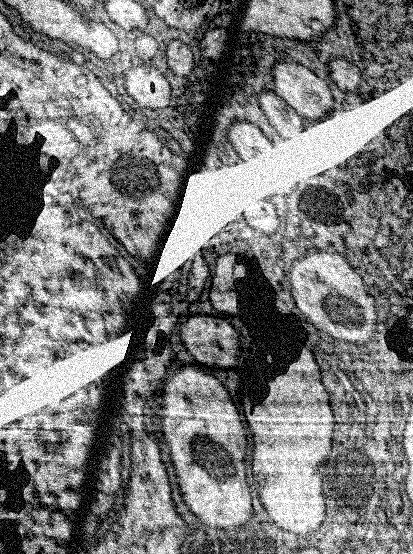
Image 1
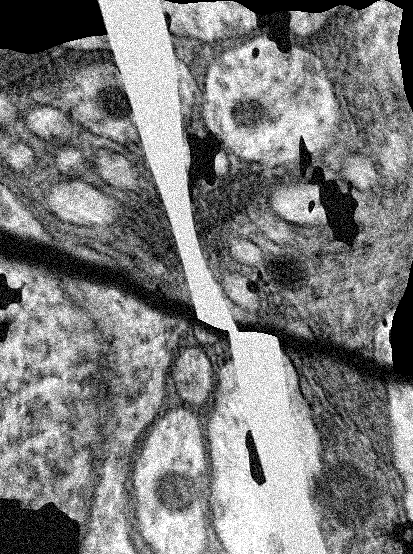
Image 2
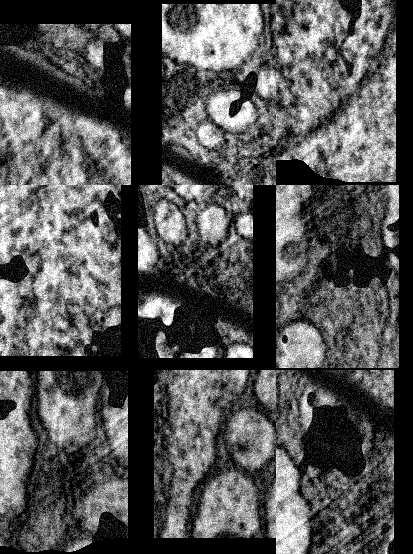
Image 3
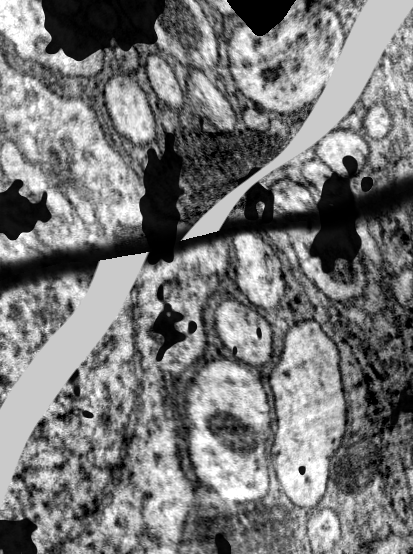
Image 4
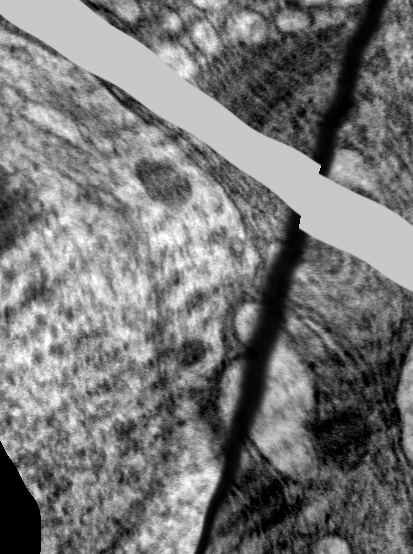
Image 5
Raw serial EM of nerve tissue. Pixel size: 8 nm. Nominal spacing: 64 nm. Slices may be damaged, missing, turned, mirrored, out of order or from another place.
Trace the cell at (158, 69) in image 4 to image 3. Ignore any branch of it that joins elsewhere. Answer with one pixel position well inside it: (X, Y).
(172, 226)

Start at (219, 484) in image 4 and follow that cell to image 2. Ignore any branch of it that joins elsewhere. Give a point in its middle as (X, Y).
(172, 467)

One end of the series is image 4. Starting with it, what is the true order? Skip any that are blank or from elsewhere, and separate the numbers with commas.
4, 5, 1, 2, 3

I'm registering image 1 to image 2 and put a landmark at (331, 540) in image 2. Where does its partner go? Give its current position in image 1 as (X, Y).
(337, 519)

